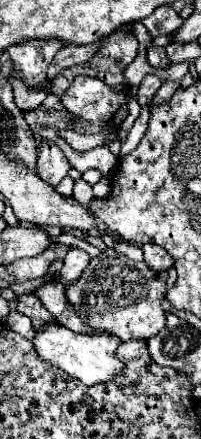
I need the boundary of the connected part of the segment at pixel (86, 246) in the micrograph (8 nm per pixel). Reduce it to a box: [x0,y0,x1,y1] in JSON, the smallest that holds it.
[57,233,101,258]

